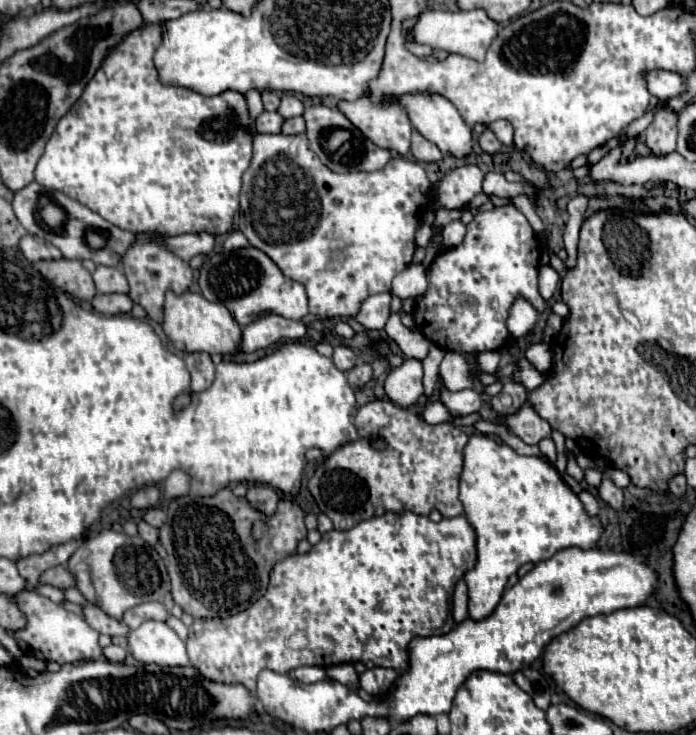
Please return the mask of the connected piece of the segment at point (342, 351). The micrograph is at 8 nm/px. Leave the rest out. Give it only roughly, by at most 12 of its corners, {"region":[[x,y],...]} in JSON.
{"region":[[348,346],[334,348],[334,364],[348,372],[356,366],[356,356]]}

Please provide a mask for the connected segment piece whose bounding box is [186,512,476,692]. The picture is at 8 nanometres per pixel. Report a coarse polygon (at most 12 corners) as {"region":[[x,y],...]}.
{"region":[[466,516],[330,530],[230,618],[190,626],[214,682],[408,670],[452,630]]}

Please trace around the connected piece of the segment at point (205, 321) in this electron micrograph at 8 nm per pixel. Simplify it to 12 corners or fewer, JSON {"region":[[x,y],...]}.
{"region":[[166,294],[180,352],[236,354],[242,328],[202,294]]}

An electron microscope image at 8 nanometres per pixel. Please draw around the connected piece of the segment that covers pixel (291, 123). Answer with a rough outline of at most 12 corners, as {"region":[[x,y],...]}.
{"region":[[288,118],[282,122],[284,136],[304,132],[304,118]]}

